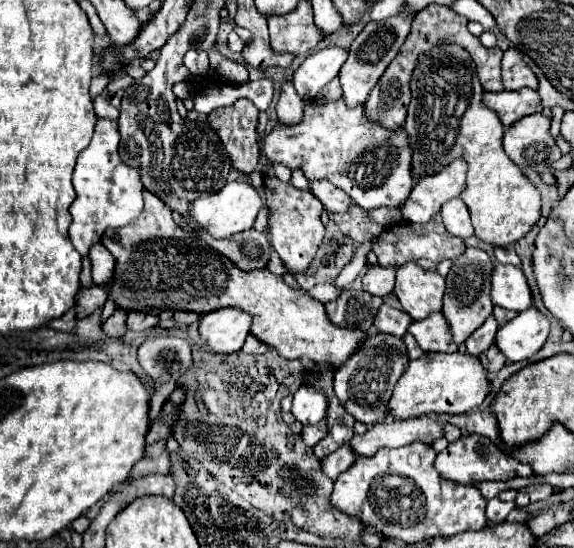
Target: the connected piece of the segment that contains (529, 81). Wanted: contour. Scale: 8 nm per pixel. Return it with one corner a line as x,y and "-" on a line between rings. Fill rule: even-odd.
506,49
502,57
502,85
508,91
518,91
522,87
538,89
538,79
532,69
524,63
516,49

